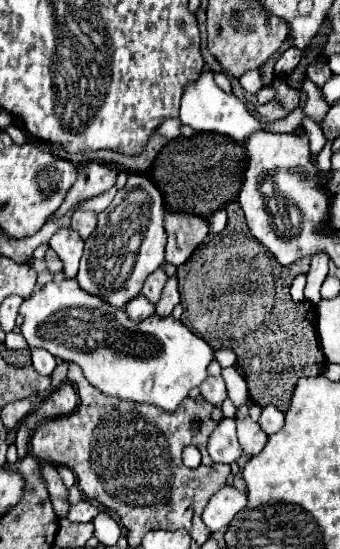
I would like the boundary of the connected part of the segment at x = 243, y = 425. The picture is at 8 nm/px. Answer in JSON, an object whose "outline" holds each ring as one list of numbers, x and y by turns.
{"outline":[[250,417,244,420,237,420,237,437,244,450,244,454,248,456,254,456,258,452,262,452,262,446,266,446,266,432,262,432,260,424,252,422]]}

